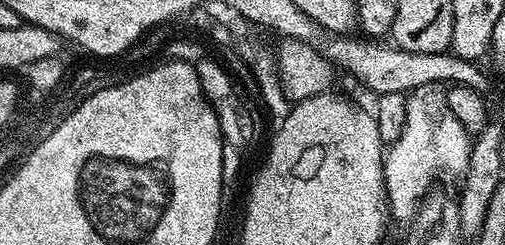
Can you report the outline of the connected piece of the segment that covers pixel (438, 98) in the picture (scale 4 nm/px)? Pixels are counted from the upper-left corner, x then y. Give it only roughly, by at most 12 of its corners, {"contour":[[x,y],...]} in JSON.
{"contour":[[436,82],[406,96],[385,153],[388,207],[413,217],[438,168],[462,174],[471,137]]}

